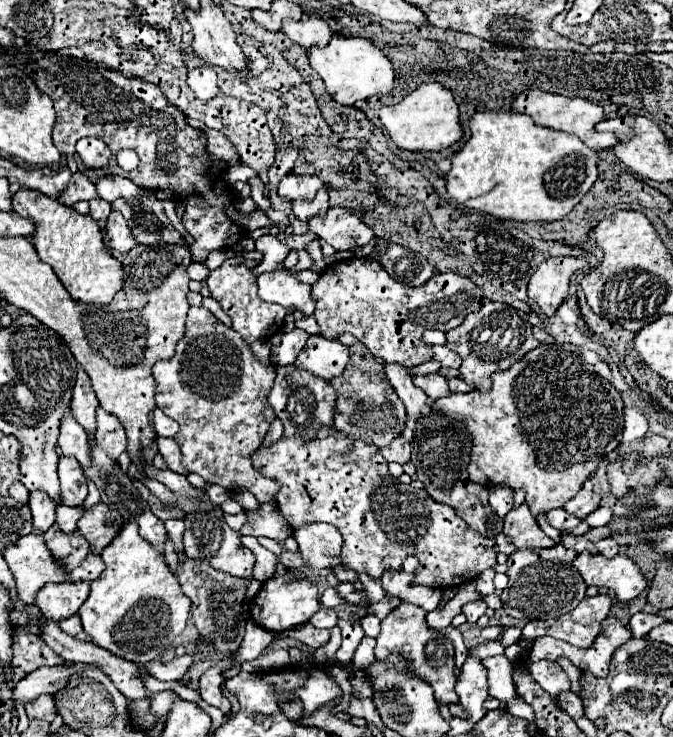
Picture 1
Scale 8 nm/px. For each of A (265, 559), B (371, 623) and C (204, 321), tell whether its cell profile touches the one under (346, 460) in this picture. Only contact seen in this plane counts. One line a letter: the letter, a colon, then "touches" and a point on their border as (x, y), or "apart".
A: apart
B: apart
C: touches (264, 475)

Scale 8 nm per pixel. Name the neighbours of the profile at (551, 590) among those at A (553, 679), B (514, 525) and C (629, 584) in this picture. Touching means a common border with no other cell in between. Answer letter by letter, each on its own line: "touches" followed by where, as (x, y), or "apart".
A: apart
B: touches (537, 547)
C: touches (578, 571)

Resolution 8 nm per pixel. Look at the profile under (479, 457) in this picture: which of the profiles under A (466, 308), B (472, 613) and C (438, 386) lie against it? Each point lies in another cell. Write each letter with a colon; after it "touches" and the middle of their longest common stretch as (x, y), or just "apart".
A: apart
B: apart
C: touches (439, 397)

